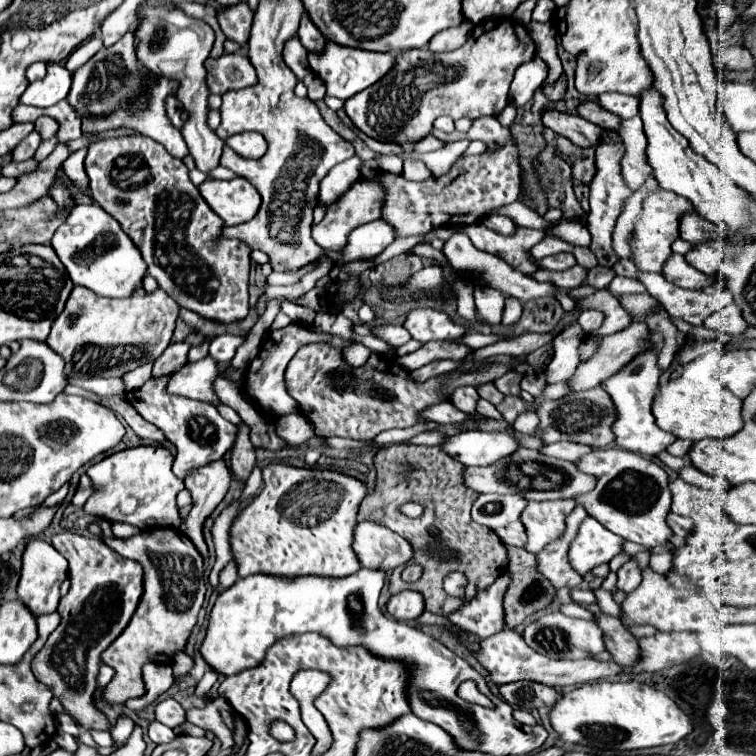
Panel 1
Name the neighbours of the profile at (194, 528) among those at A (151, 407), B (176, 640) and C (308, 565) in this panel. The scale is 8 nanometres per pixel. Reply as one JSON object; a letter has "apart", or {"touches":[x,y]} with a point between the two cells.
{"A":{"touches":[204,465]},"B":{"touches":[193,543]},"C":"apart"}

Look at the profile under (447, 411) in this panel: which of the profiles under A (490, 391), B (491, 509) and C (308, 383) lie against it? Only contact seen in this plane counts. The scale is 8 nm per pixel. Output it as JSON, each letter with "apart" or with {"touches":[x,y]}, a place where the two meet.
{"A":"apart","B":"apart","C":{"touches":[430,405]}}

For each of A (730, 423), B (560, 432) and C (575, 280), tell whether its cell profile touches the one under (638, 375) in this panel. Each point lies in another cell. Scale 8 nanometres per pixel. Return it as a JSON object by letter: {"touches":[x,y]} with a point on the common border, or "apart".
{"A":{"touches":[654,417]},"B":{"touches":[615,412]},"C":"apart"}

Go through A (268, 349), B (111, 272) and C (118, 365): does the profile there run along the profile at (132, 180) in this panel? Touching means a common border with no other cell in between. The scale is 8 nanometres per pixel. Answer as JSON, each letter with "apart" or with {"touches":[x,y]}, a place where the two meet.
{"A":"apart","B":{"touches":[124,233]},"C":{"touches":[169,295]}}

